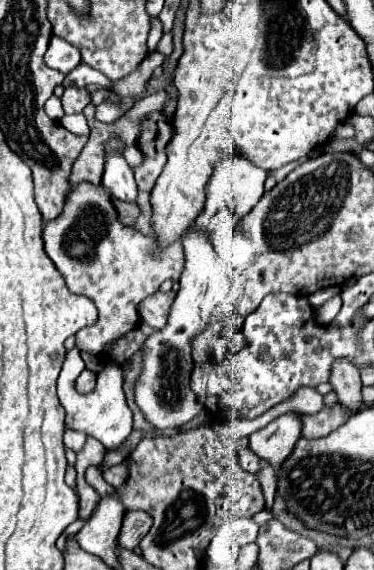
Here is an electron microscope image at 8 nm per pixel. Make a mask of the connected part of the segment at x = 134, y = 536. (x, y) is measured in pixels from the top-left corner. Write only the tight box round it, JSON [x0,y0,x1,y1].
[120,511,152,551]

